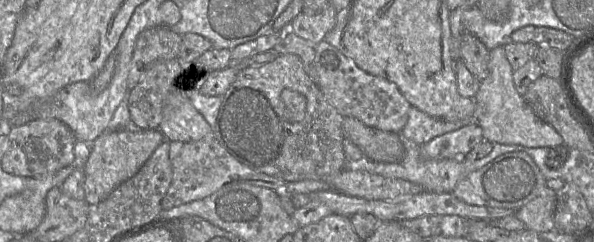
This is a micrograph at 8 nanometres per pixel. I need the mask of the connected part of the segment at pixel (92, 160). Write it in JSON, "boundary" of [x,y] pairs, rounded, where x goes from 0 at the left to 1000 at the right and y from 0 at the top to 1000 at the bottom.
{"boundary":[[[204,533],[178,541],[153,595],[152,636],[140,674],[143,707],[141,798],[150,847],[177,826],[202,760],[224,731],[278,583],[264,537]]]}

